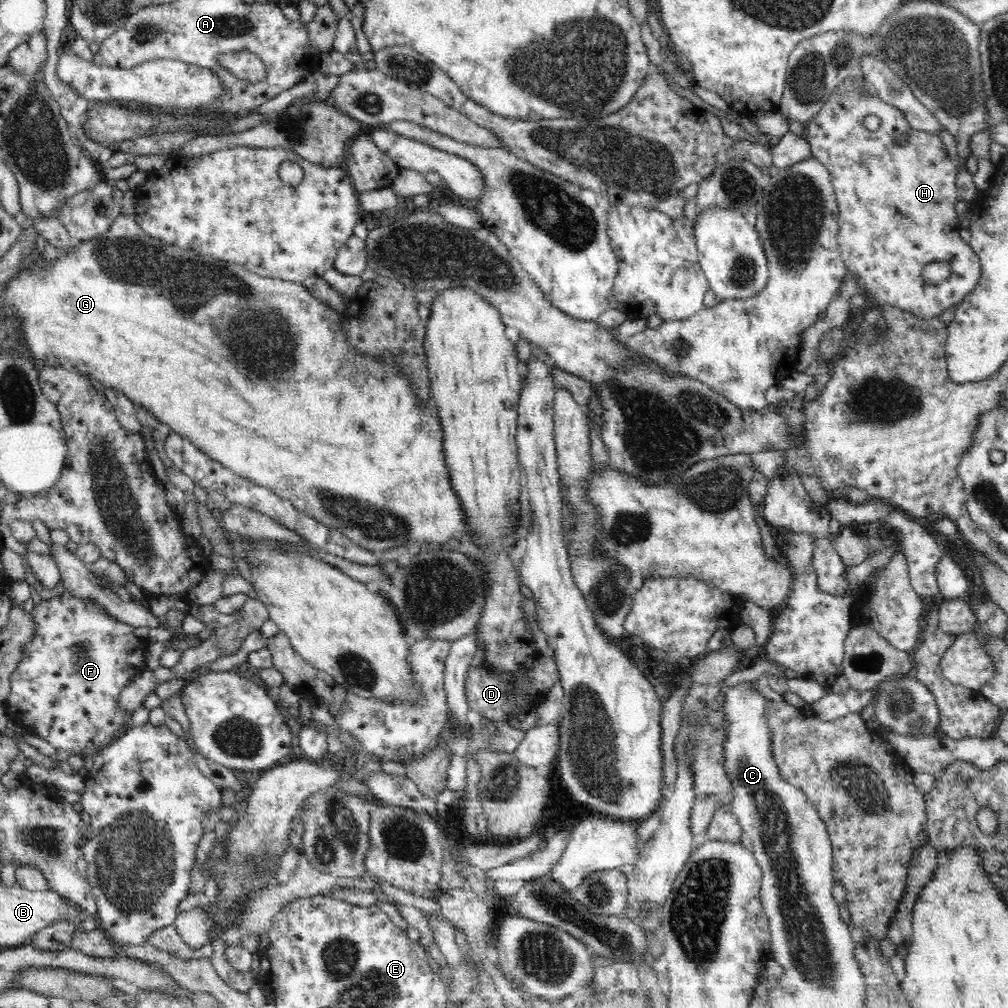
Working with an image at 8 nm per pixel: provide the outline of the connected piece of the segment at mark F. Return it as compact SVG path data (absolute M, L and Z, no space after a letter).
M65 590L61 596L54 596L51 600L46 600L37 607L34 607L30 614L35 626L37 626L37 632L35 638L26 644L27 646L24 648L24 655L20 665L13 671L13 674L10 675L10 694L7 698L7 702L4 704L6 706L8 718L17 725L21 724L24 731L48 741L48 743L56 747L56 750L60 748L60 750L68 752L69 756L78 755L84 760L94 760L95 756L100 751L103 751L112 743L109 742L108 737L114 735L122 725L131 720L132 714L123 712L123 710L119 708L118 697L123 691L123 688L129 683L129 680L132 680L134 675L146 668L145 653L148 648L148 640L140 639L138 636L135 636L134 627L116 619L112 619L100 605L94 604L94 601L74 597L74 595L68 593L68 590Z

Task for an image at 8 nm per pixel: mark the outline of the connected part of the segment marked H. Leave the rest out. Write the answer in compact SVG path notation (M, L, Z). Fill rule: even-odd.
M854 77L844 79L835 88L804 134L812 157L816 157L831 175L838 207L839 248L847 270L859 280L860 292L868 296L874 306L892 305L914 316L934 318L959 305L976 288L982 272L976 252L961 238L963 230L956 213L959 170L938 135L914 130L900 109L884 103L866 80L864 85L868 89L862 91ZM870 115L882 121L878 130L872 132L864 126L866 116ZM903 135L908 136L908 144L895 144ZM932 262L950 265L951 275L946 281L928 283L922 277L922 270Z

